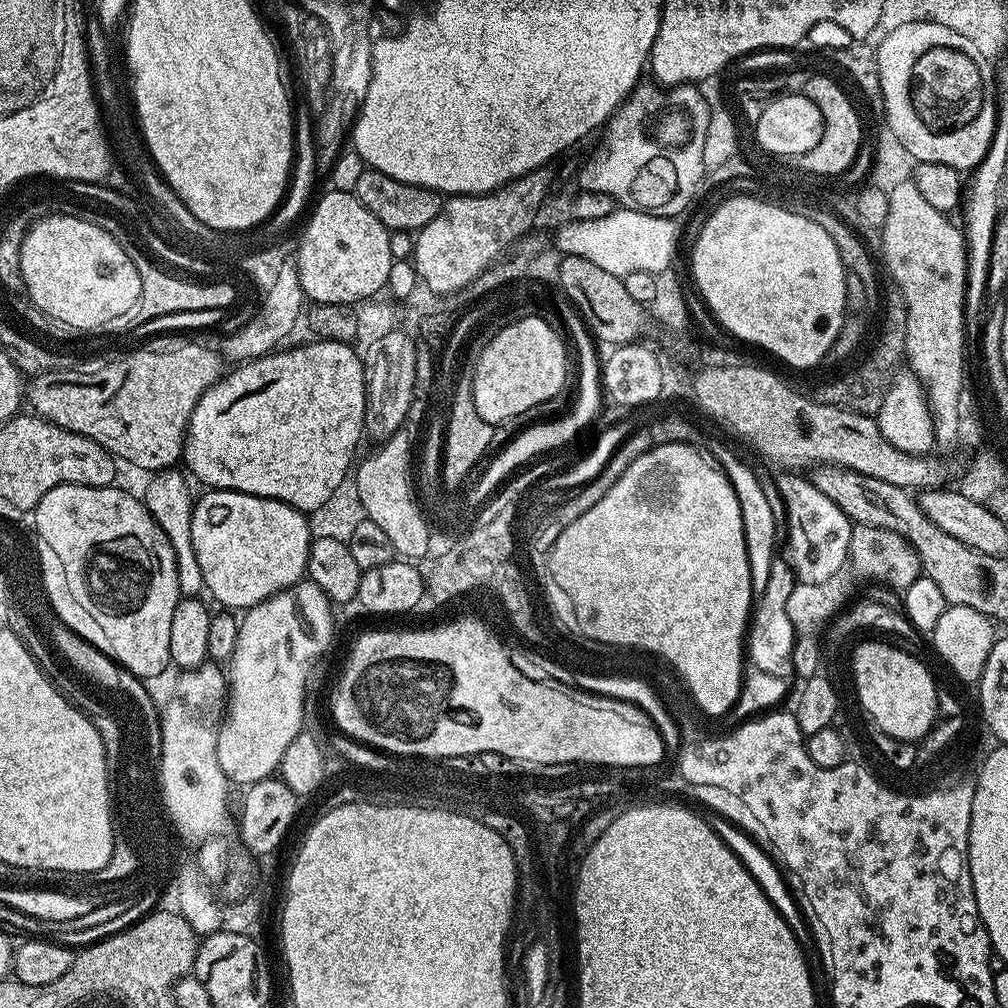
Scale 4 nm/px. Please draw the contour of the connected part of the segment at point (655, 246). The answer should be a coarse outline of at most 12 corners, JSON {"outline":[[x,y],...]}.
{"outline":[[617,207],[554,232],[618,277],[673,267],[675,219]]}

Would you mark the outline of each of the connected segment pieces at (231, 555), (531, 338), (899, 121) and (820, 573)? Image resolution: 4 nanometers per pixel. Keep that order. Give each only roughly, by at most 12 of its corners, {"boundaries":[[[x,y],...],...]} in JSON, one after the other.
{"boundaries":[[[208,490],[190,529],[207,595],[247,610],[305,579],[286,502]],[[507,324],[477,358],[478,414],[496,425],[570,380],[563,335]],[[934,21],[875,50],[889,133],[975,169],[998,131],[993,65]],[[807,475],[776,480],[797,581],[848,562],[853,523]]]}

